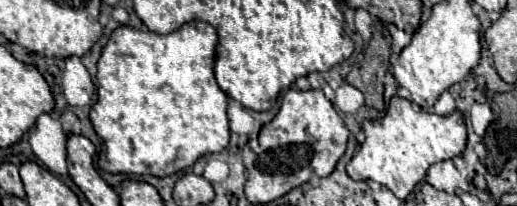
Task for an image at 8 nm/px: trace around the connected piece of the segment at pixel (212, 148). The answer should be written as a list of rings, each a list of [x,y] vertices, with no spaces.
[[[205,21],[185,23],[179,31],[173,31],[169,35],[160,35],[146,28],[137,29],[129,27],[129,25],[119,25],[113,31],[113,35],[109,37],[107,45],[103,47],[103,53],[101,53],[99,63],[97,63],[97,103],[91,107],[93,129],[101,137],[105,145],[107,165],[103,167],[103,171],[109,171],[109,173],[127,173],[127,175],[145,175],[145,173],[151,173],[155,177],[169,177],[169,175],[173,175],[177,171],[183,171],[183,169],[191,167],[203,155],[223,151],[229,145],[229,133],[231,133],[229,119],[227,119],[229,97],[221,91],[221,87],[217,85],[215,75],[213,75],[215,47],[217,47],[217,31],[209,23],[205,23]]]

